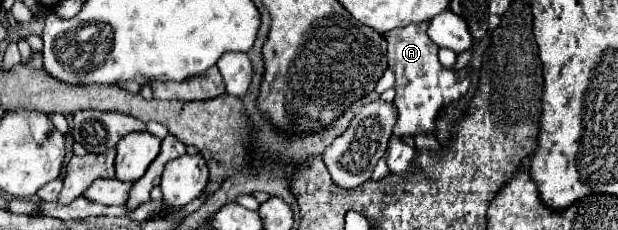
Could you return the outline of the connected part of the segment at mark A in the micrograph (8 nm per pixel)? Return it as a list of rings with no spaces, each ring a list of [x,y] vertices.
[[[428,23],[408,25],[408,27],[392,29],[384,35],[388,43],[388,67],[394,71],[394,77],[396,77],[394,105],[396,105],[398,117],[394,125],[394,135],[398,137],[434,133],[434,119],[442,109],[442,105],[460,99],[462,93],[466,93],[470,87],[468,69],[452,71],[440,65],[438,45],[428,39],[426,27]]]

